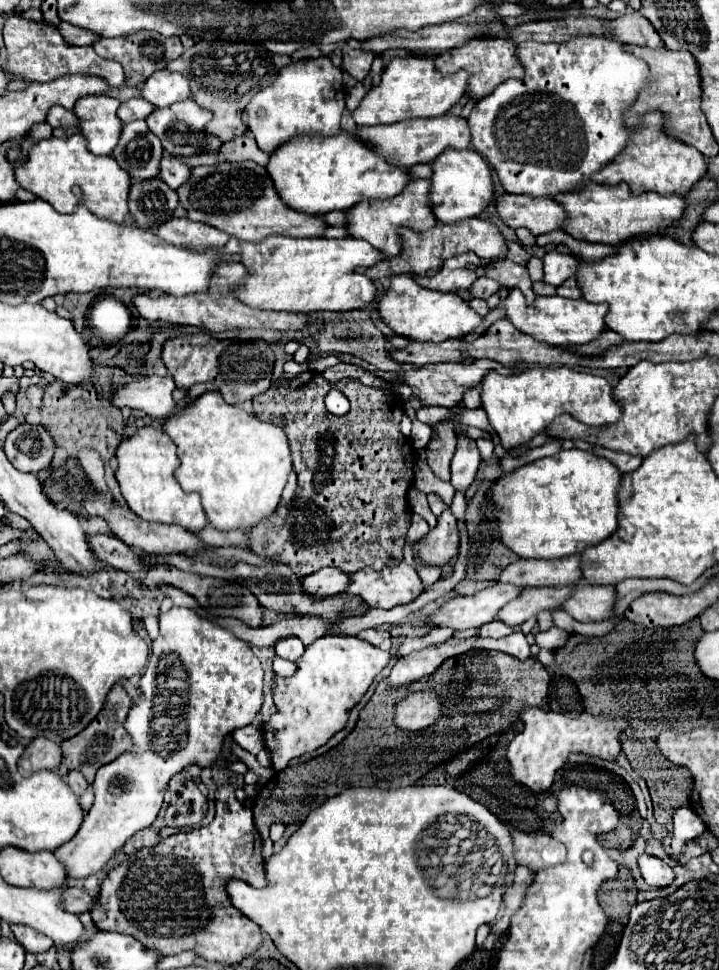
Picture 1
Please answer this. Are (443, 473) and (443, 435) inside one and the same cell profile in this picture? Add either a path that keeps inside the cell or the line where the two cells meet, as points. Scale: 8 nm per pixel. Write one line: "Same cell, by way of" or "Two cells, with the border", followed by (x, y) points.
Same cell, by way of (444, 454)

